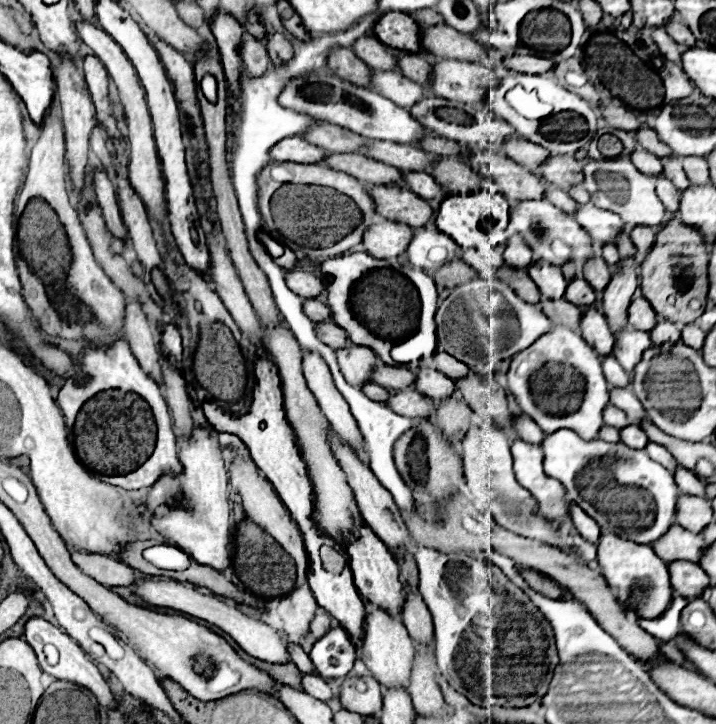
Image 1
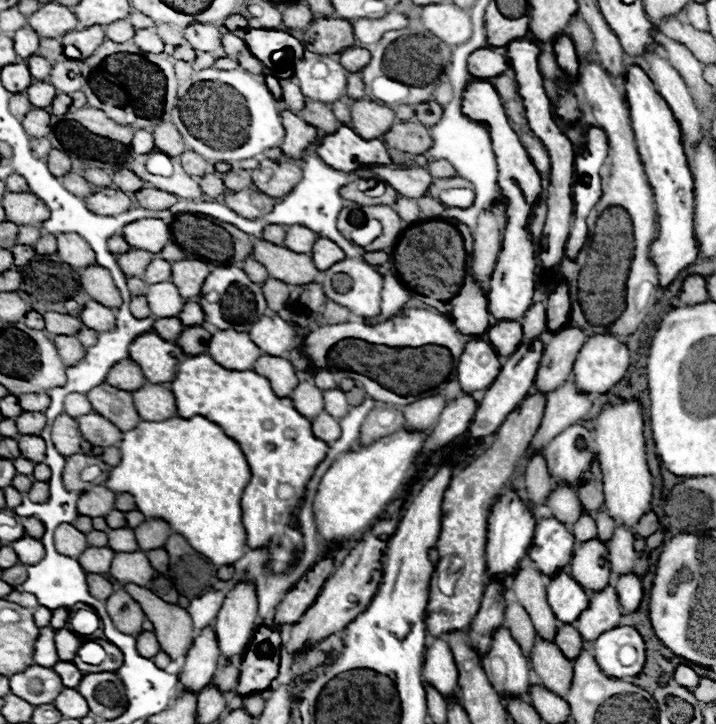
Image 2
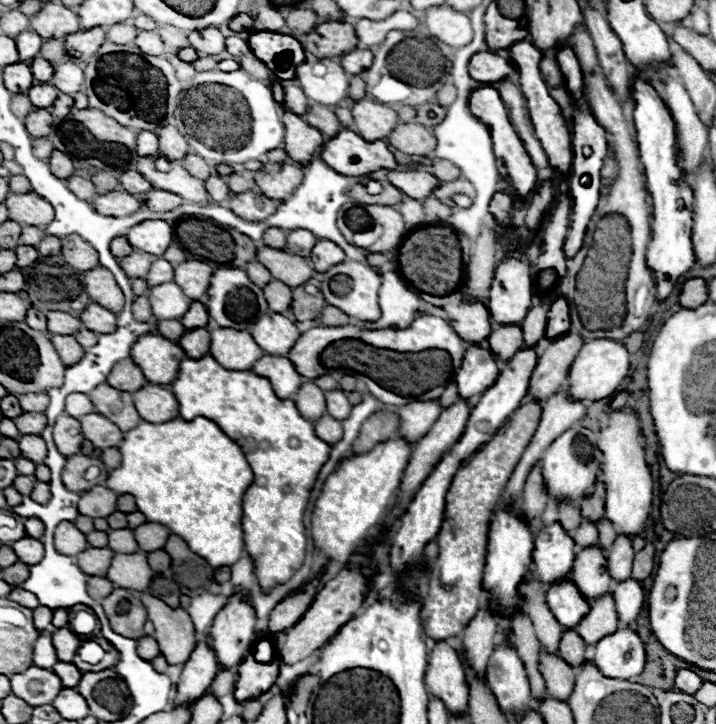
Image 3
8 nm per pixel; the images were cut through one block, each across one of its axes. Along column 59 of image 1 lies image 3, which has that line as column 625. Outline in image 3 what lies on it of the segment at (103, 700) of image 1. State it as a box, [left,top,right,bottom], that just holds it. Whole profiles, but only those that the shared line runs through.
[594,628,646,678]

